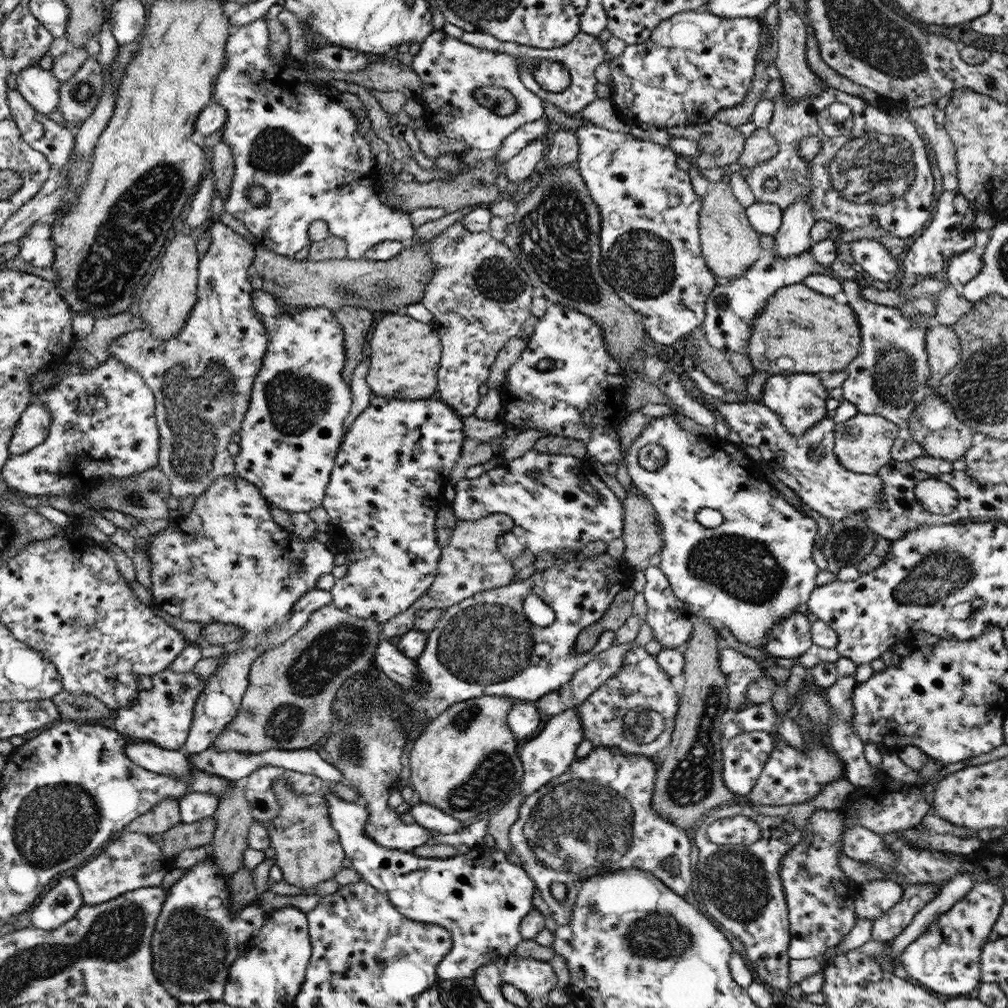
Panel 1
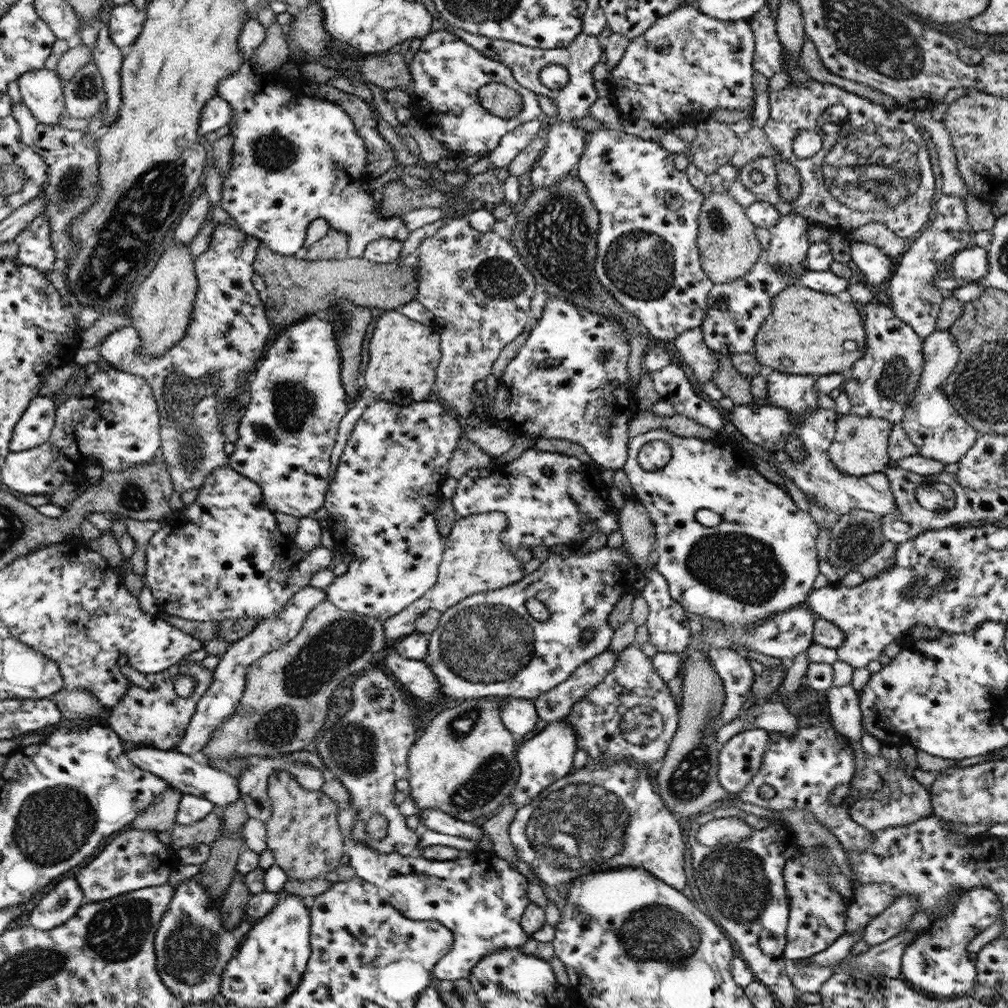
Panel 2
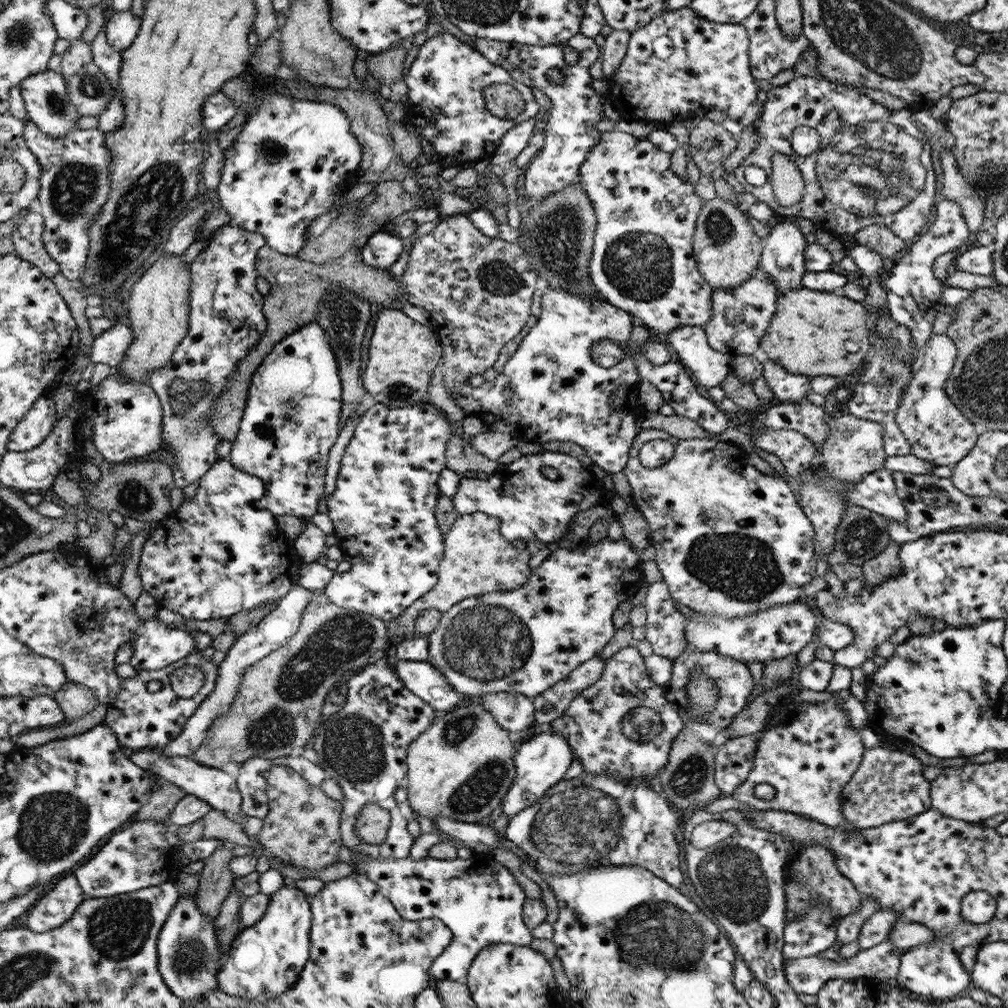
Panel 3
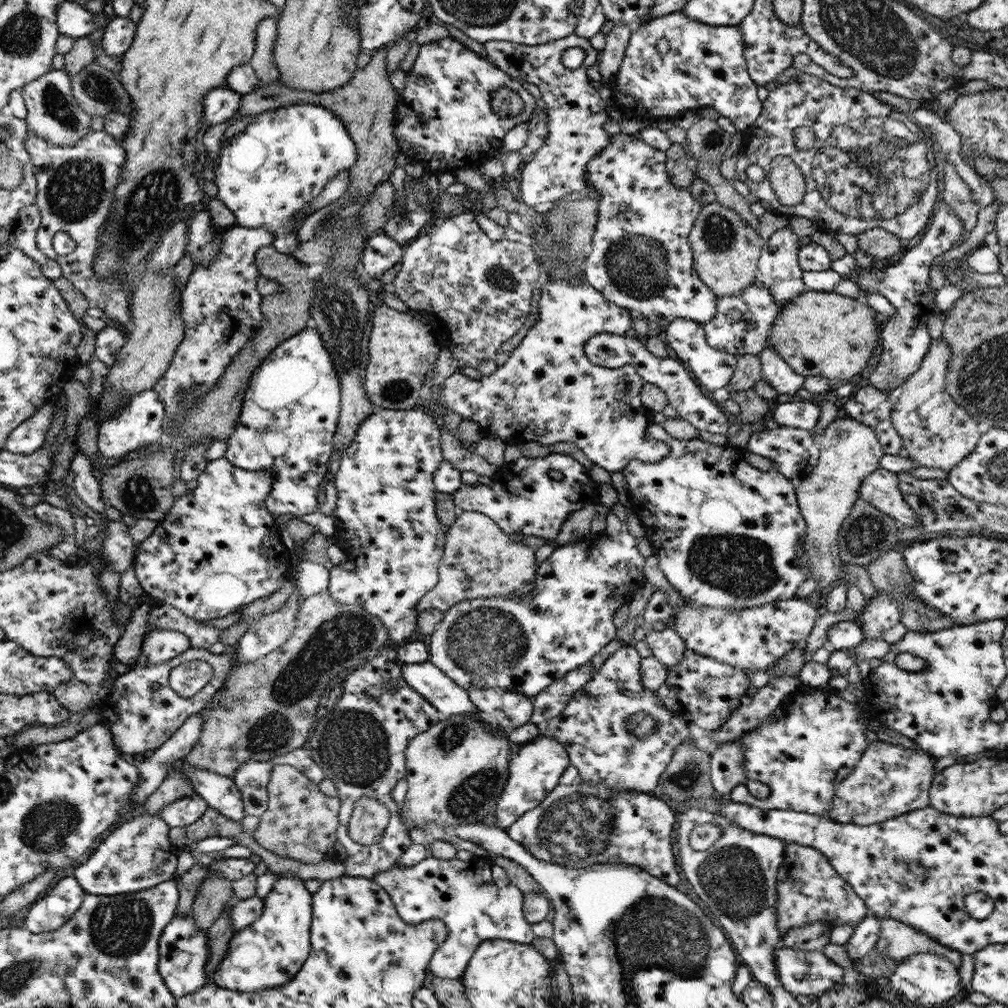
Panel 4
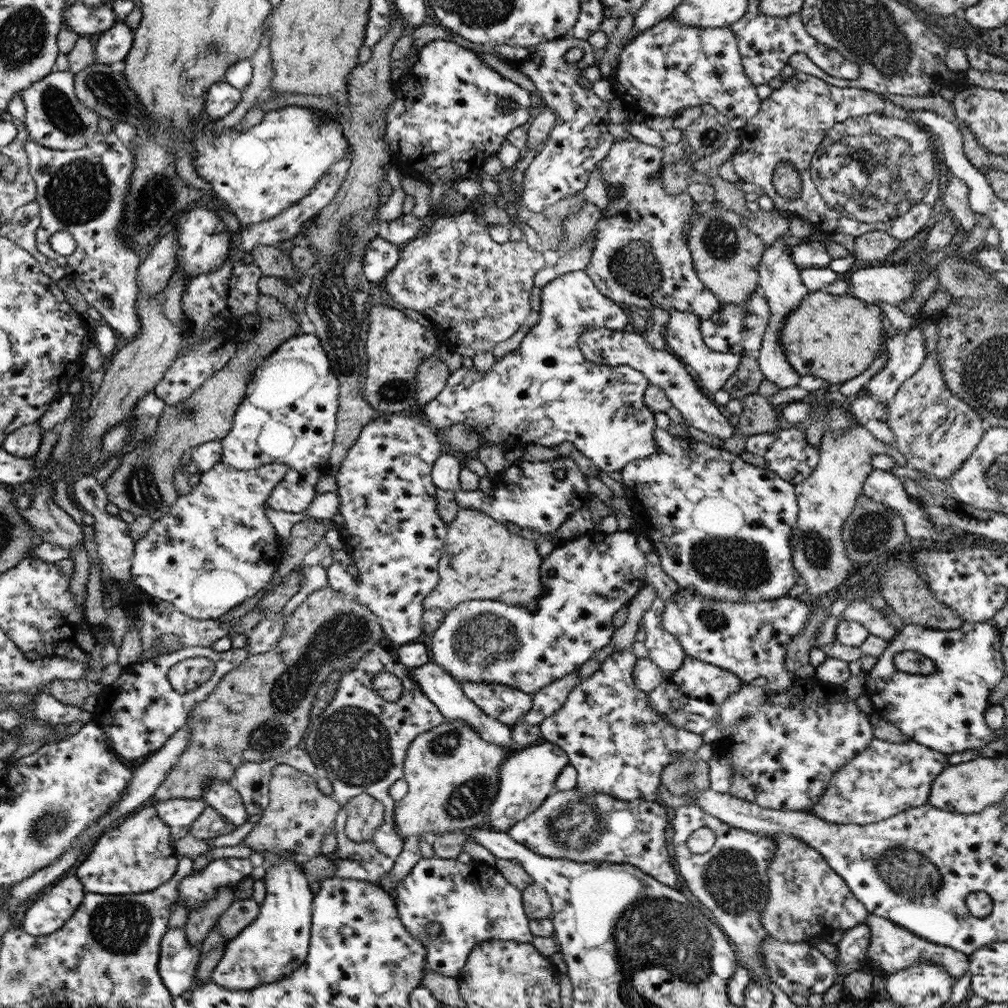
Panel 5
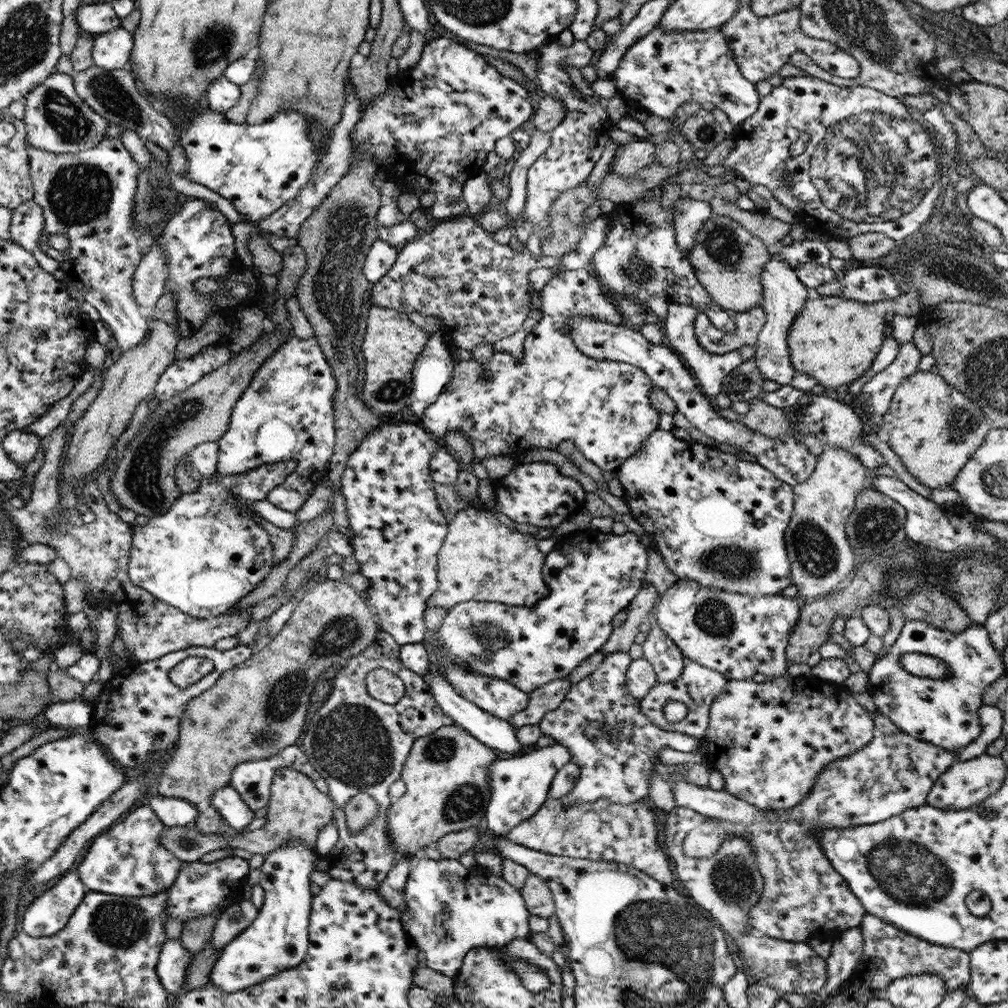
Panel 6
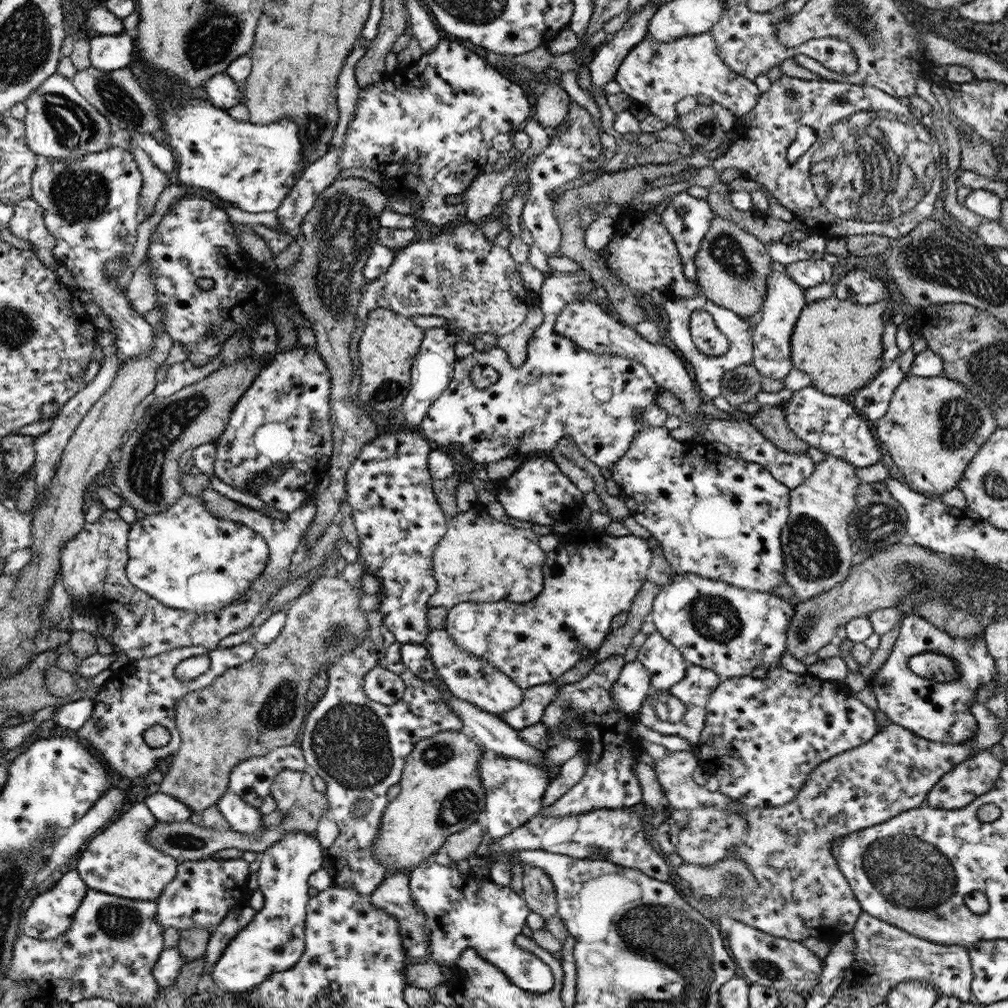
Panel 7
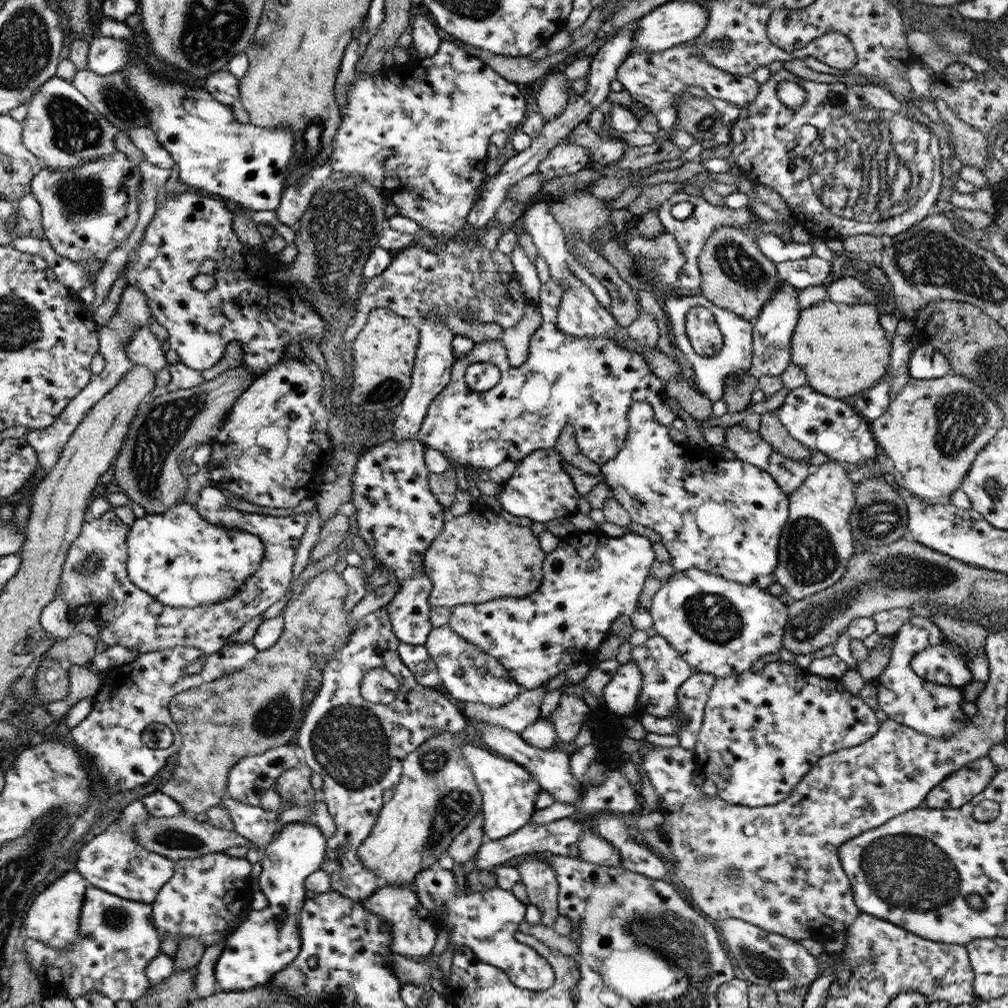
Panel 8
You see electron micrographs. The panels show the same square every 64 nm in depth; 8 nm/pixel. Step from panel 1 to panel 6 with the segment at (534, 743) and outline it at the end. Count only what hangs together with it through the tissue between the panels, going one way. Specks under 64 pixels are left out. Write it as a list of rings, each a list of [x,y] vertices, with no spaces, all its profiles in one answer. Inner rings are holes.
[[[560,744],[546,746],[540,749],[529,748],[528,752],[524,755],[517,755],[514,758],[500,756],[496,759],[492,766],[488,766],[489,786],[492,794],[486,807],[486,828],[488,828],[486,833],[496,837],[504,837],[514,826],[518,826],[520,822],[524,822],[531,816],[534,816],[538,812],[538,809],[548,800],[550,786],[554,776],[556,776],[558,770],[561,770],[566,764],[569,764],[571,760],[572,754],[570,750]]]

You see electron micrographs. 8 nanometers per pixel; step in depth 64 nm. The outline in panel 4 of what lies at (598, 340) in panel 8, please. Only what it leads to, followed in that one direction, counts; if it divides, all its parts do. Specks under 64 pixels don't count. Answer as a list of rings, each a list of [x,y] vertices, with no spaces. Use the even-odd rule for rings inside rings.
[[[570,277],[570,279],[550,279],[541,288],[541,300],[539,303],[539,318],[536,319],[533,327],[526,333],[522,342],[512,351],[509,359],[506,360],[492,376],[482,376],[478,379],[472,379],[464,376],[462,371],[455,372],[452,376],[447,377],[444,382],[444,387],[440,392],[440,398],[436,403],[425,403],[429,412],[433,414],[434,418],[442,422],[442,418],[446,416],[446,412],[454,412],[458,414],[462,420],[472,420],[480,426],[484,435],[492,438],[500,438],[510,444],[510,446],[520,446],[526,442],[540,442],[542,446],[550,446],[557,442],[571,442],[580,447],[580,450],[593,462],[594,465],[604,468],[610,473],[621,471],[632,459],[651,463],[660,461],[660,459],[668,456],[670,453],[670,446],[666,442],[660,442],[656,439],[646,437],[646,428],[652,424],[653,414],[646,407],[642,406],[639,397],[642,386],[645,380],[637,374],[637,371],[631,365],[625,365],[619,368],[605,368],[594,365],[585,356],[584,343],[590,337],[598,333],[616,333],[616,335],[626,335],[631,333],[632,316],[628,309],[622,309],[609,302],[602,294],[599,294],[585,279],[585,277]]]

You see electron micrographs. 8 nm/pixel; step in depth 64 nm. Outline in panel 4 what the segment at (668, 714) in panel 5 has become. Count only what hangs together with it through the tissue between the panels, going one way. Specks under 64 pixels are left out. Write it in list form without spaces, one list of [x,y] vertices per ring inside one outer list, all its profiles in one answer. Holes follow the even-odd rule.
[[[686,649],[682,662],[668,667],[668,679],[655,692],[658,701],[674,717],[688,725],[693,723],[704,730],[714,731],[729,720],[733,711],[739,707],[742,695],[748,693],[751,687],[750,677],[740,668]]]

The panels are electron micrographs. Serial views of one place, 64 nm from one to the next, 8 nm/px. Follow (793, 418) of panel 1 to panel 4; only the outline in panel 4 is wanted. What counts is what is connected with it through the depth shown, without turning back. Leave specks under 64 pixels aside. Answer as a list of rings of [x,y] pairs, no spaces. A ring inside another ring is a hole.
[[[766,345],[759,353],[763,379],[778,391],[781,399],[796,399],[796,391],[804,388],[806,378],[795,374],[770,345]]]

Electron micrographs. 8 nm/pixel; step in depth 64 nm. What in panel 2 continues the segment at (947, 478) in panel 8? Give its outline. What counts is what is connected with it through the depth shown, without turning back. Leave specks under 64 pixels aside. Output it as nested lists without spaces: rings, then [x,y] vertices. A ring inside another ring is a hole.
[[[938,330],[924,339],[923,369],[921,370],[914,397],[910,398],[910,405],[904,409],[902,428],[906,436],[918,448],[918,455],[941,462],[942,464],[956,464],[970,450],[978,438],[978,431],[966,422],[965,418],[950,403],[943,384],[957,366],[960,349],[956,337],[949,330]]]

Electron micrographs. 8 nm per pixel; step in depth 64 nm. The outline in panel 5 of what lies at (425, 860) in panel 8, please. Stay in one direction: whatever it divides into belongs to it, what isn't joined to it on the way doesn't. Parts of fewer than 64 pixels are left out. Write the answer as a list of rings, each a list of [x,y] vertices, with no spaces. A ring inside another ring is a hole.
[[[445,721],[433,730],[420,734],[407,751],[403,765],[403,778],[408,783],[408,792],[395,802],[394,826],[399,838],[406,841],[410,836],[426,838],[428,834],[444,835],[448,830],[463,830],[477,827],[489,814],[490,805],[498,793],[499,767],[510,753],[506,749],[482,741],[482,738],[464,722]]]

